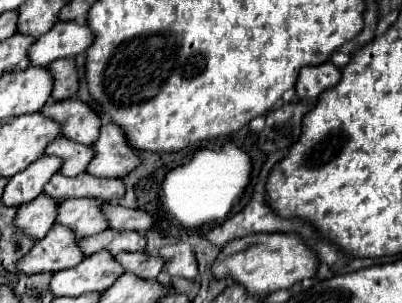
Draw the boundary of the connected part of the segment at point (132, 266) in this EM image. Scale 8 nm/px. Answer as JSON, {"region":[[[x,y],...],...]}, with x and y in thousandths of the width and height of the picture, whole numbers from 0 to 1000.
{"region":[[[296,835],[286,848],[316,901],[331,901],[356,921],[386,921],[405,888],[405,855],[396,842],[366,835]]]}

